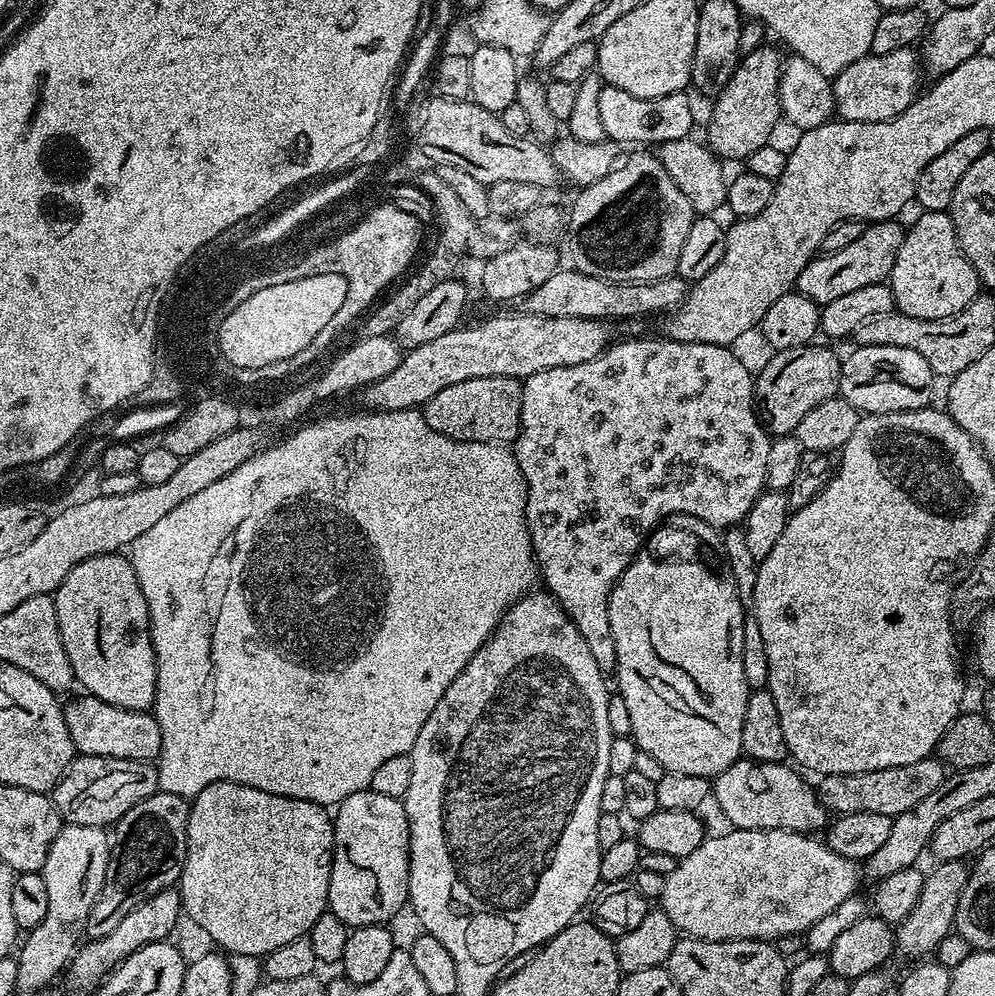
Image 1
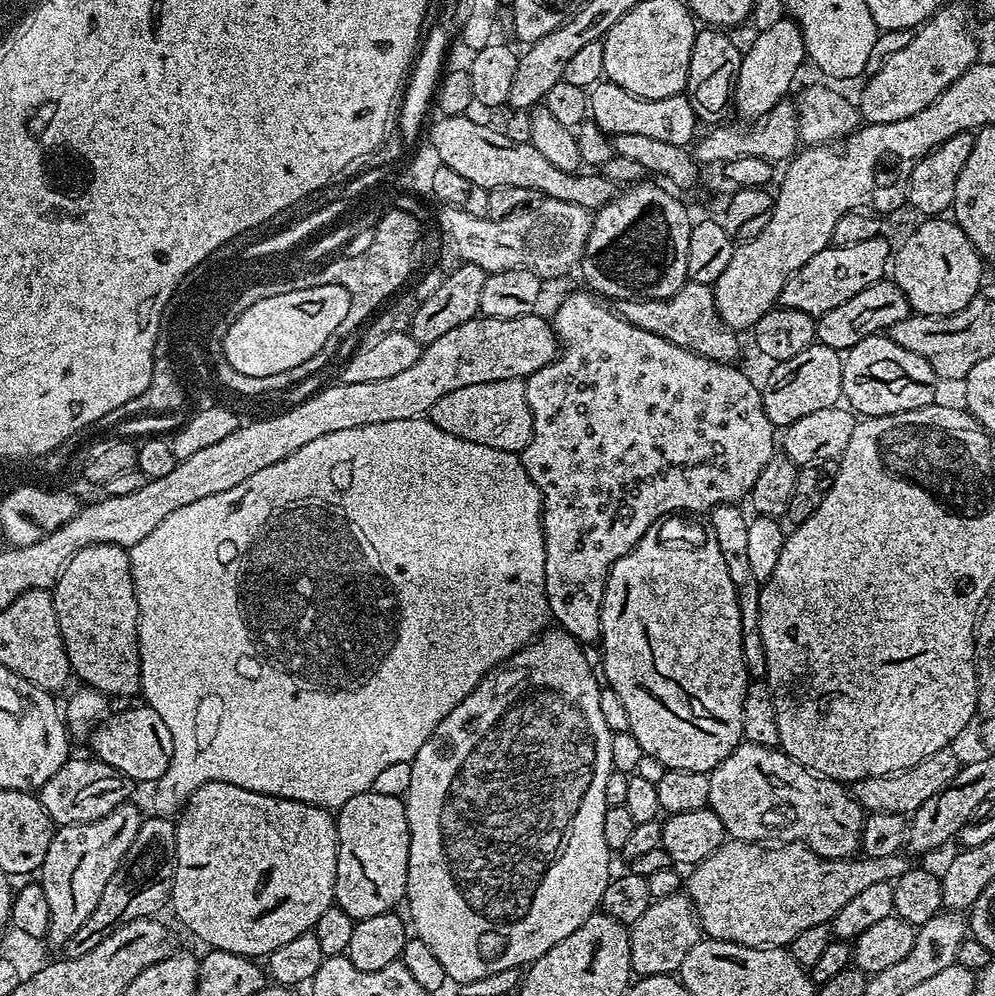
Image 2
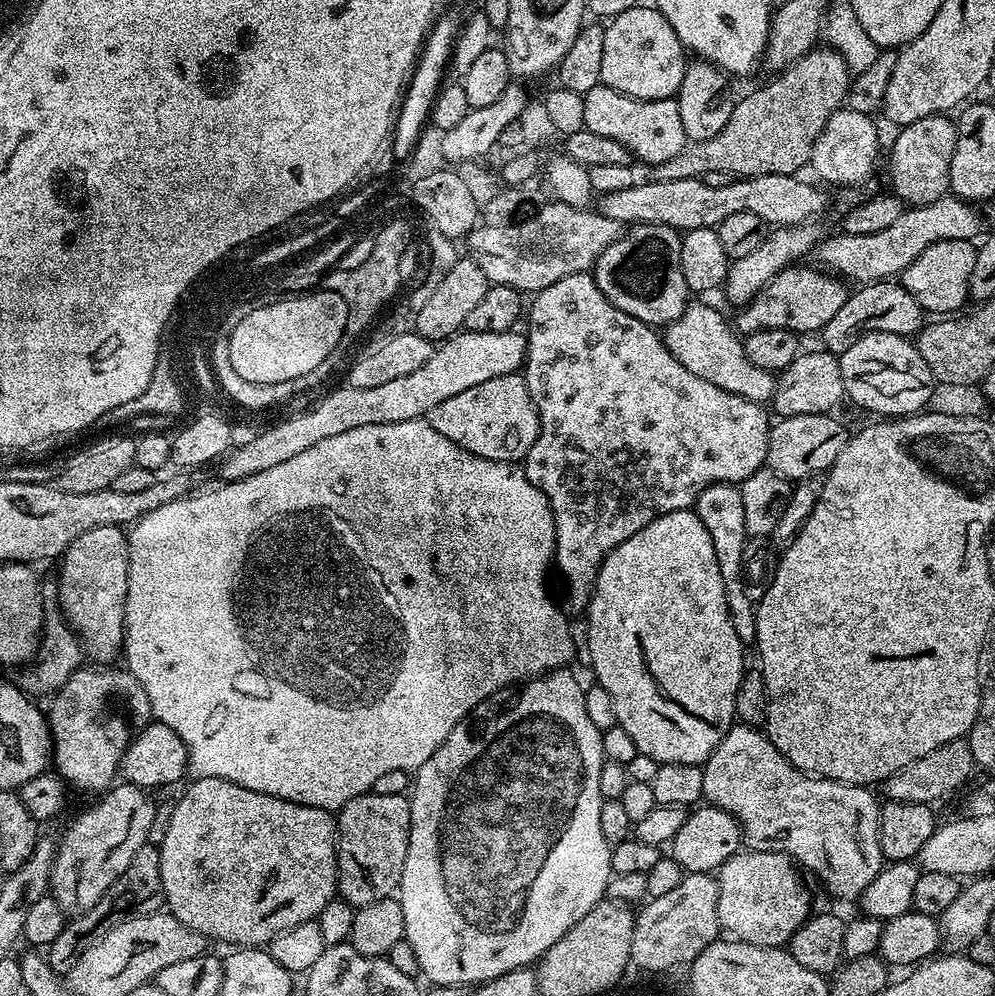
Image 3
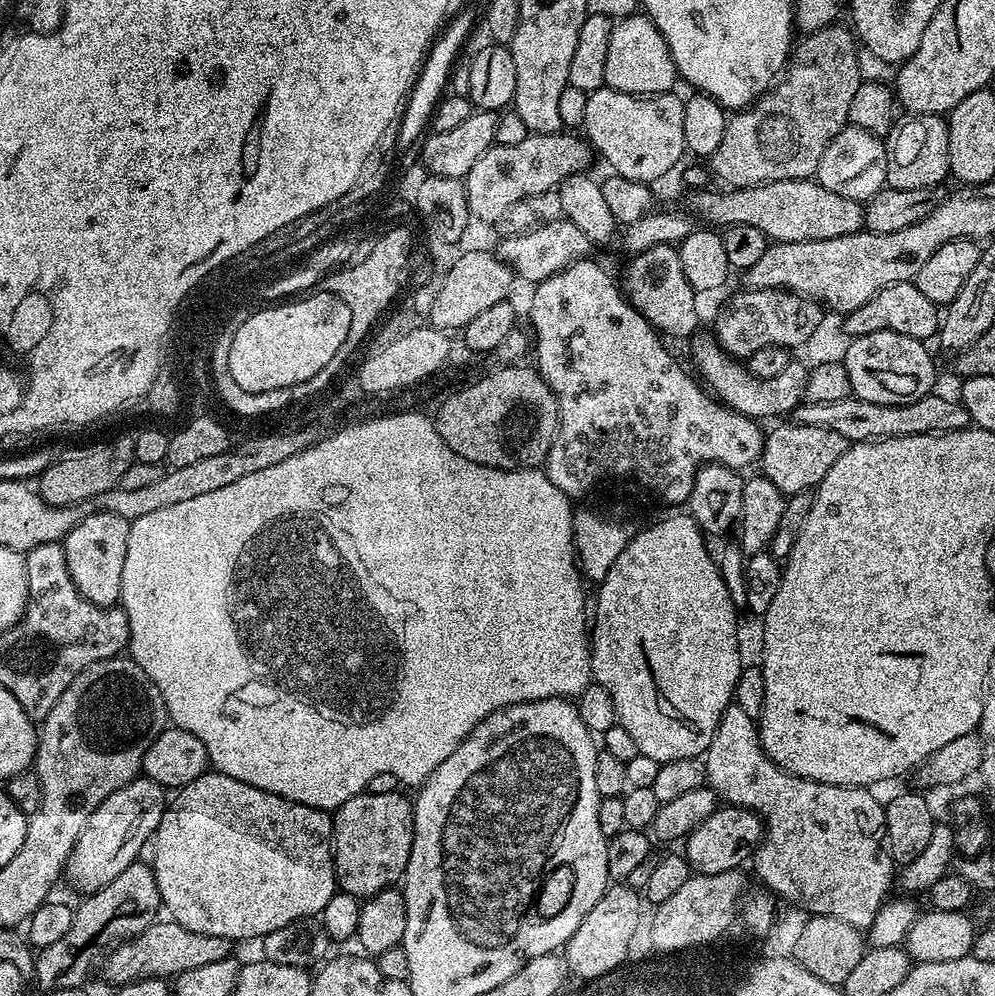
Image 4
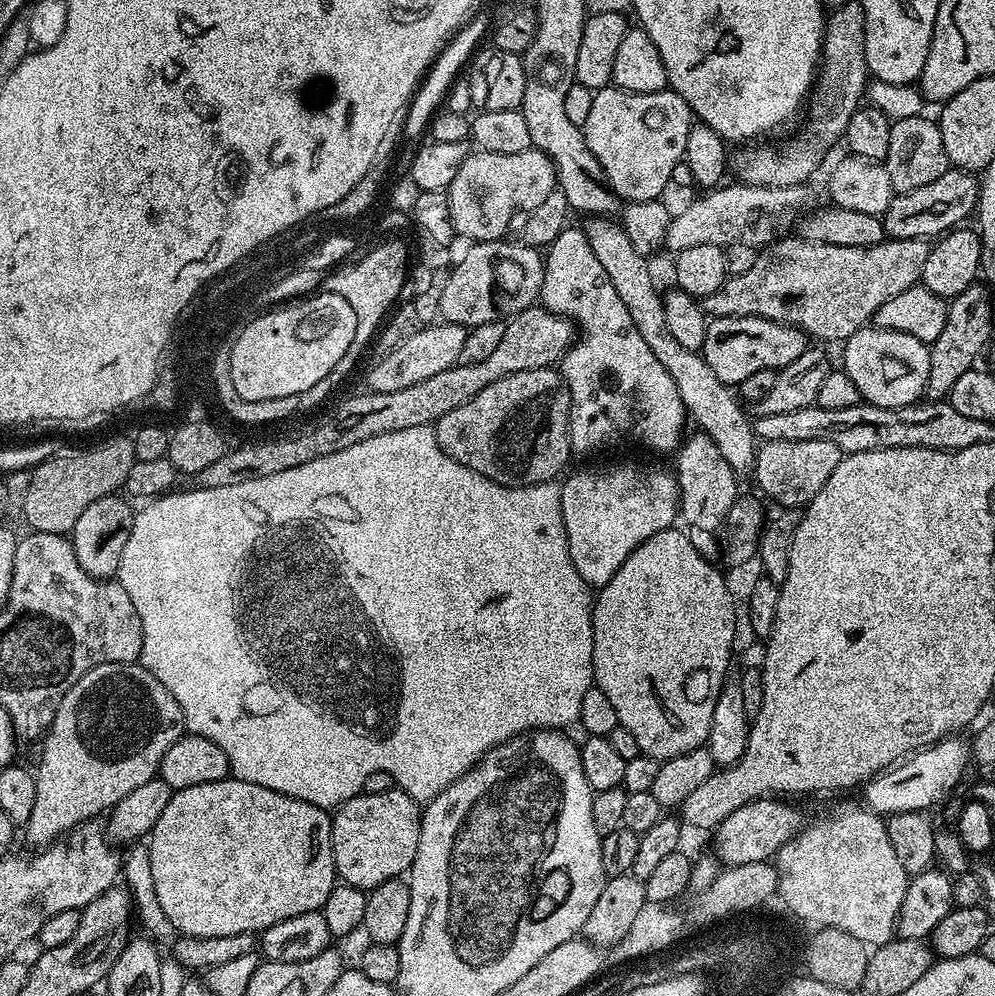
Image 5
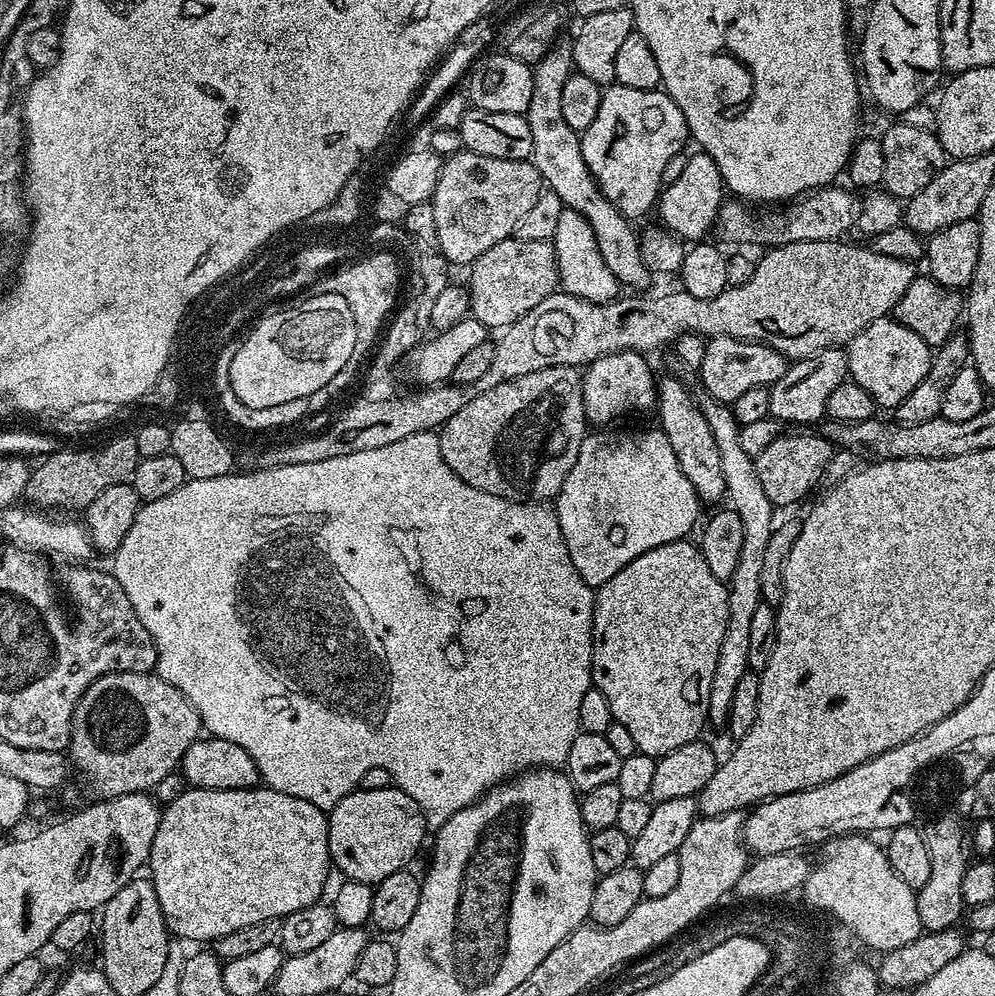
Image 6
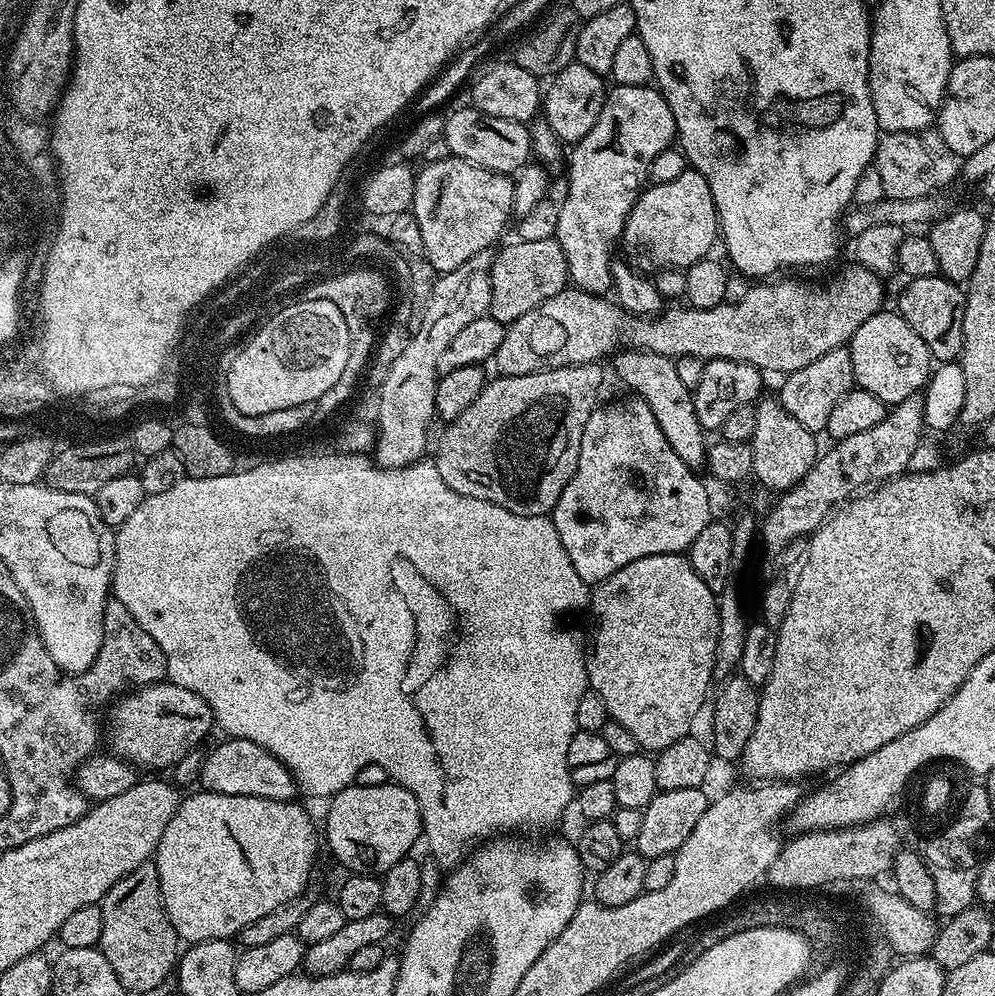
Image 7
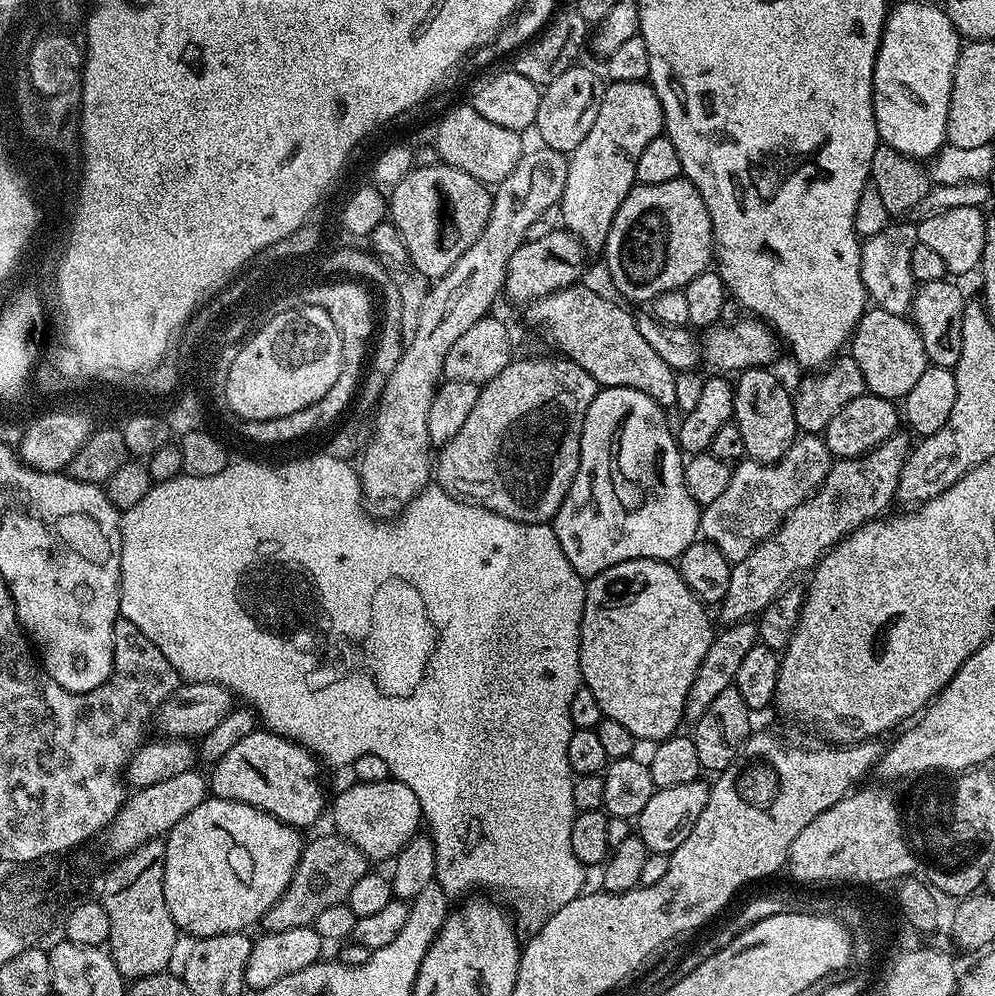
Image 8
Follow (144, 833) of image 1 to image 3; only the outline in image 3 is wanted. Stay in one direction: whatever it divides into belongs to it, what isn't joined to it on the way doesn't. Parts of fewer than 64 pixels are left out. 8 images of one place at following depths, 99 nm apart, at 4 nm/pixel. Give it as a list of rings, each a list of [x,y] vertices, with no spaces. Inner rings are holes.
[[[144,843],[134,854],[126,870],[122,871],[121,876],[102,894],[101,900],[92,909],[80,915],[73,915],[65,923],[62,934],[58,934],[58,938],[54,938],[54,942],[48,945],[46,959],[49,966],[58,974],[67,974],[74,966],[74,962],[78,962],[78,958],[82,958],[82,954],[86,954],[86,950],[90,950],[90,946],[94,946],[94,942],[101,940],[115,924],[135,916],[161,911],[163,895],[159,847]]]

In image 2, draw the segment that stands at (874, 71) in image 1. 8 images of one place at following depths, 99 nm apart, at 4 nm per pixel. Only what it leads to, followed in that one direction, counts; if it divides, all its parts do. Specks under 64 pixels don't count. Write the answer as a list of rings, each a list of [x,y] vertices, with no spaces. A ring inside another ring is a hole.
[[[947,4],[937,8],[931,20],[915,29],[910,38],[910,46],[889,51],[892,53],[883,57],[881,70],[867,77],[868,85],[865,86],[860,100],[858,99],[858,111],[867,123],[902,122],[902,118],[910,118],[918,114],[918,110],[926,110],[930,102],[934,102],[966,69],[977,63],[976,36],[972,33],[972,20],[968,17],[967,10],[960,4]]]

